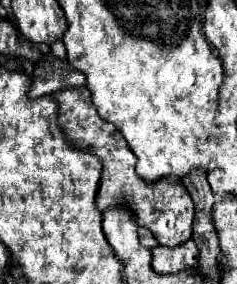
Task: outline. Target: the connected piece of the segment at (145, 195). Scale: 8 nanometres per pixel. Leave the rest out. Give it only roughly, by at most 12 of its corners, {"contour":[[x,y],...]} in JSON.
{"contour":[[86,87],[52,93],[72,147],[102,161],[100,211],[130,209],[160,245],[192,237],[180,177],[144,185]]}

